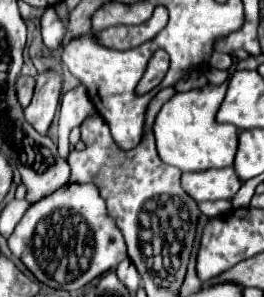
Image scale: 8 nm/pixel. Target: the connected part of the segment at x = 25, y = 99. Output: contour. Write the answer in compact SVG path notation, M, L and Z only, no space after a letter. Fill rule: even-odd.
M20 75L18 81L16 81L16 95L18 95L18 101L20 101L22 109L26 109L30 105L32 93L34 93L34 79Z

